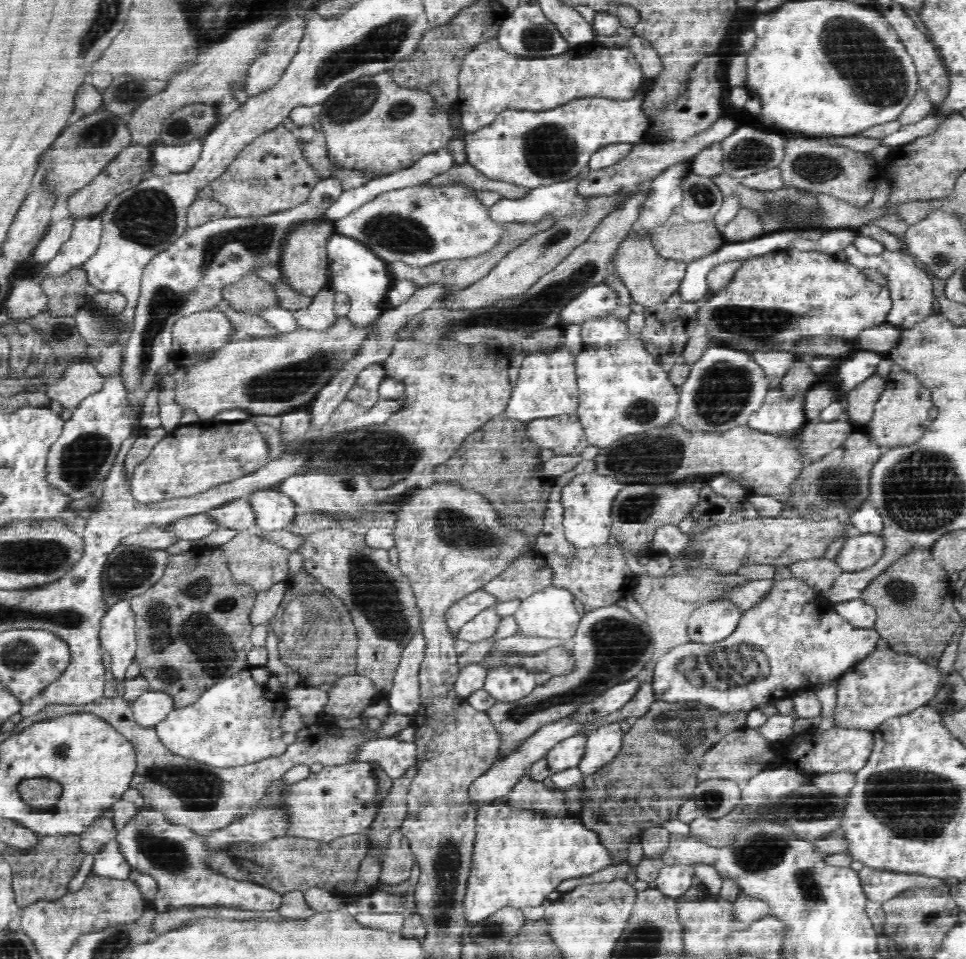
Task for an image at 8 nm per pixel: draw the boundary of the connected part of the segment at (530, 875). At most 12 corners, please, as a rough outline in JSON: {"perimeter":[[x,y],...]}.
{"perimeter":[[480,806],[462,915],[626,860],[579,814]]}

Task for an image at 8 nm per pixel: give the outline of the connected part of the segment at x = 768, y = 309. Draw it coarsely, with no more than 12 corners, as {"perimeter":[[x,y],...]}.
{"perimeter":[[818,252],[751,257],[698,311],[746,352],[886,322],[888,288]]}

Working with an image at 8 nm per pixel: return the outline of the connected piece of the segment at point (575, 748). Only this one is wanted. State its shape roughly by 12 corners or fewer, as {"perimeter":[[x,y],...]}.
{"perimeter":[[586,736],[559,742],[546,755],[551,775],[579,766]]}

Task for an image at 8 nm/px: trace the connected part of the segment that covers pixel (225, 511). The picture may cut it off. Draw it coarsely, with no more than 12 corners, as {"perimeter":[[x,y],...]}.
{"perimeter":[[245,496],[204,510],[217,528],[246,532],[255,524]]}

